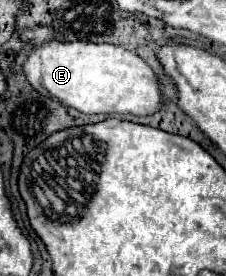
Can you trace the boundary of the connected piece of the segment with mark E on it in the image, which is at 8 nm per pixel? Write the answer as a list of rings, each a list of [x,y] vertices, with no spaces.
[[[52,39],[32,49],[22,71],[38,93],[66,107],[74,107],[80,113],[150,115],[164,105],[158,79],[146,61],[118,45]]]

